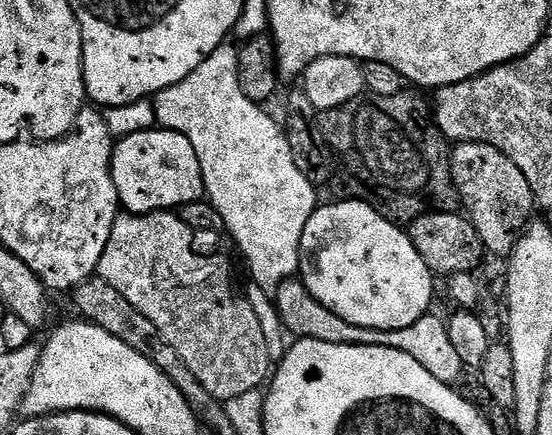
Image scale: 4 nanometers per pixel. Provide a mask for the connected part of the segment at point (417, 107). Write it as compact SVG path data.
M406 92L399 96L379 96L366 93L339 108L320 111L319 125L334 155L349 173L349 190L354 199L374 206L388 222L408 224L419 216L438 210L454 213L458 209L457 189L451 176L450 143L437 126L434 111L417 94Z

